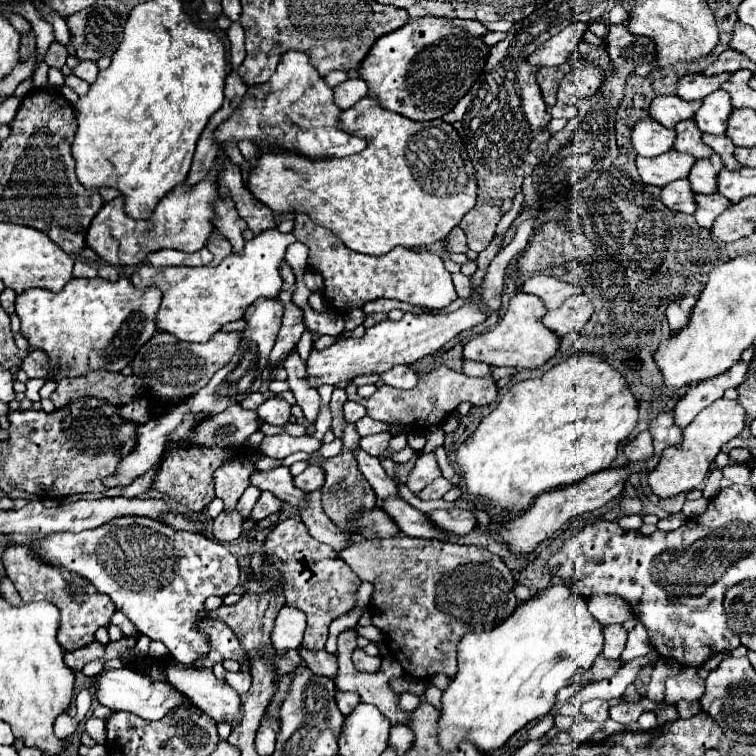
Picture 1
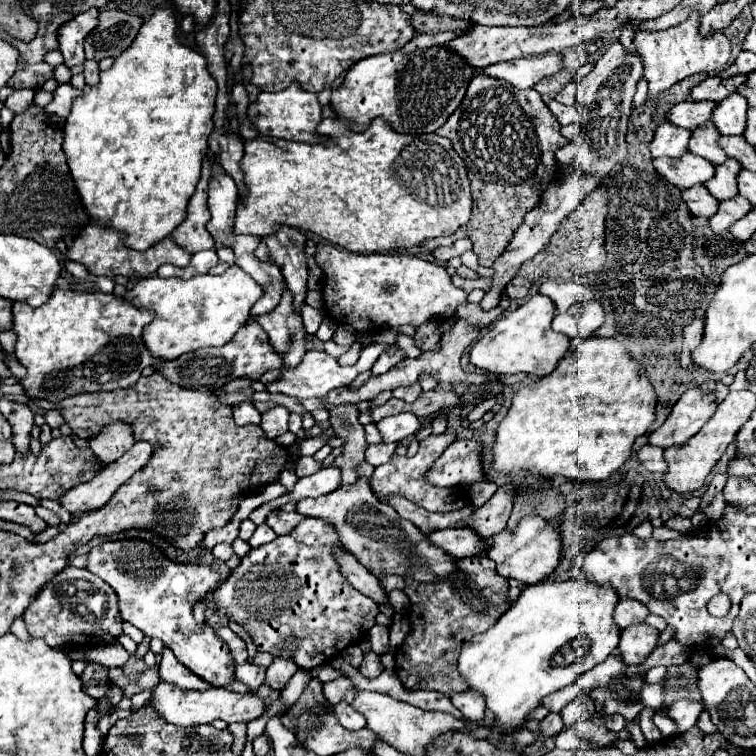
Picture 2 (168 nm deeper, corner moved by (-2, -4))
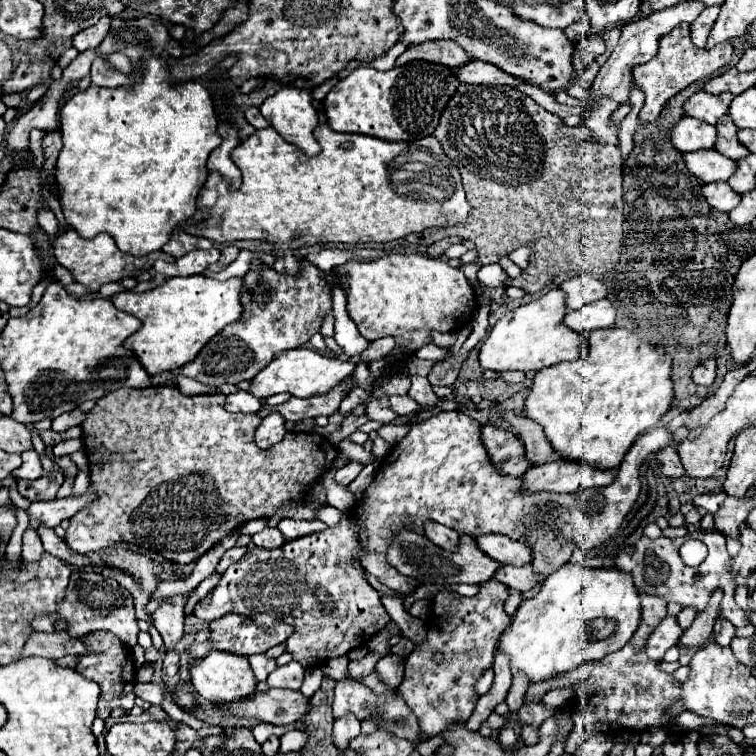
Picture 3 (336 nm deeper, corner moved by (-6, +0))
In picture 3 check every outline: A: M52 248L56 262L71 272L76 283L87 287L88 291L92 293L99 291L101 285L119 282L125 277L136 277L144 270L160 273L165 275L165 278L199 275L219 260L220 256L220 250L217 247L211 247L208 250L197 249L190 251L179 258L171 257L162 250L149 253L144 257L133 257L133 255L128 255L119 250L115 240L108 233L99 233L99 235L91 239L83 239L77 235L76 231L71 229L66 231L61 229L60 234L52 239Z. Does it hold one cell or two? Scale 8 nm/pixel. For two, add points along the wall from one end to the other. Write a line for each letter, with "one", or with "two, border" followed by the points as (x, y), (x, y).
A: two, border (176, 259), (172, 262), (158, 259), (152, 264), (153, 270)

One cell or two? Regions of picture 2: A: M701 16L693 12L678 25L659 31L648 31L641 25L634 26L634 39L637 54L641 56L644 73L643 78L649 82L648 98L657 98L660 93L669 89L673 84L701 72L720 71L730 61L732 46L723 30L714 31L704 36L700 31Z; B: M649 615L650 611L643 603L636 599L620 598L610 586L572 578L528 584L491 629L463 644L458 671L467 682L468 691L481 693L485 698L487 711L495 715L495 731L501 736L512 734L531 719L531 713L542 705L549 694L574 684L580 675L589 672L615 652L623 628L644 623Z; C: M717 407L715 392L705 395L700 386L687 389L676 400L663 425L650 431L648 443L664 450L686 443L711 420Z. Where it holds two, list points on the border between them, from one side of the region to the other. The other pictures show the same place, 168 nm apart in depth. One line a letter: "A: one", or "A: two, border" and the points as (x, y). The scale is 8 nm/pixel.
A: one
B: two, border (620, 598), (611, 611), (611, 619), (621, 629)
C: one

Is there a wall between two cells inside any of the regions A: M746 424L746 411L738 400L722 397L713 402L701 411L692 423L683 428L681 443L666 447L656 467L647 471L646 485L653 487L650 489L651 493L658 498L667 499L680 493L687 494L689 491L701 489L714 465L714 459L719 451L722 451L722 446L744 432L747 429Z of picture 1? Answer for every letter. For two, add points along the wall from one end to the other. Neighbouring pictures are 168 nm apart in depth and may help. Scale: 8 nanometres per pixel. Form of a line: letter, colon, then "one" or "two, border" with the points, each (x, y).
A: one

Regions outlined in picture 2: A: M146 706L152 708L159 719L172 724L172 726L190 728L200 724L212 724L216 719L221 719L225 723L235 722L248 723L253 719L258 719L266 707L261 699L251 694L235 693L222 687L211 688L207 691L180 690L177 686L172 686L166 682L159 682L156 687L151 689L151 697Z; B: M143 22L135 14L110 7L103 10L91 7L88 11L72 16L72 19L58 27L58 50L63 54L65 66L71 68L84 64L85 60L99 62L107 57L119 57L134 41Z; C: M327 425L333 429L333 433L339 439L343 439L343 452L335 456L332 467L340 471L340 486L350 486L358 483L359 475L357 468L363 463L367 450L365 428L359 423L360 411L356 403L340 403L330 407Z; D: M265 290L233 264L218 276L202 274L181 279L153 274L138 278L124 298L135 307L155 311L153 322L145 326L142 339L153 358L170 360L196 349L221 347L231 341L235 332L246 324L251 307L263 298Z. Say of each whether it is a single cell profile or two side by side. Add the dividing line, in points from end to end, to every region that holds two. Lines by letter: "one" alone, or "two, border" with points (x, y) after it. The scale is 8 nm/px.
A: one
B: two, border (99, 10), (97, 15), (98, 23), (84, 37), (83, 53), (86, 59)
C: one
D: one

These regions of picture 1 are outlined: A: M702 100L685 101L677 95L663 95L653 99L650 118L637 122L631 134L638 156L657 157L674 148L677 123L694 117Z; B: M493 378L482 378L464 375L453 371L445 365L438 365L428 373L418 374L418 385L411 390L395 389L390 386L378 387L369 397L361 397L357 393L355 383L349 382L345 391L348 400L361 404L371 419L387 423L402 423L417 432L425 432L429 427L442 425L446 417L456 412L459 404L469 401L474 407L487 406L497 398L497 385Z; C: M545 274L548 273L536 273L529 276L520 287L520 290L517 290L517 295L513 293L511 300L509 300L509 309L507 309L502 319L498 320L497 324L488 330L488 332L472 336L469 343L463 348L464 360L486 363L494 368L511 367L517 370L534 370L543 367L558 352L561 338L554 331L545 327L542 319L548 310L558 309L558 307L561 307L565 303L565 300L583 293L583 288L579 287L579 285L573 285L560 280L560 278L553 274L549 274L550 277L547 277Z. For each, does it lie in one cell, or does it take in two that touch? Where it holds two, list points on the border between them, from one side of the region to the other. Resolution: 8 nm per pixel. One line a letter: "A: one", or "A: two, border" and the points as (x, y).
A: two, border (649, 118), (656, 119), (664, 126), (673, 129)
B: one
C: two, border (519, 290), (536, 294), (548, 309)

